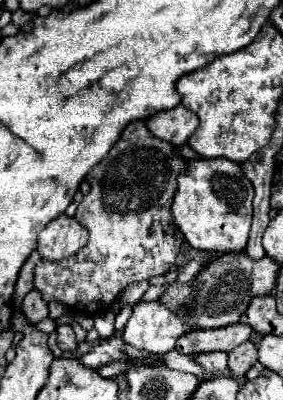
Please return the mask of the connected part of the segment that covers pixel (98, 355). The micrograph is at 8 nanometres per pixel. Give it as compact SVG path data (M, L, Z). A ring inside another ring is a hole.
M117 334L117 336L111 336L109 340L103 340L101 344L93 346L93 348L91 348L87 354L83 354L79 360L81 360L85 366L89 366L89 368L99 368L101 364L109 364L109 362L113 362L113 360L127 358L127 356L123 354L123 346L125 346L125 342L123 342L121 334Z

